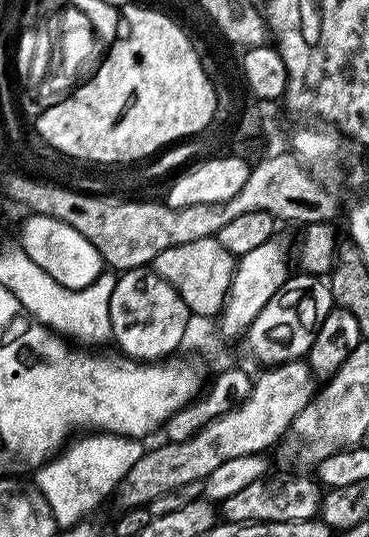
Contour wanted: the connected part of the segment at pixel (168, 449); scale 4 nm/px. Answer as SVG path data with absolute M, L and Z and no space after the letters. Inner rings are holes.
M305 360L285 361L282 365L271 365L254 377L254 390L232 411L212 419L196 435L183 441L166 441L155 449L147 448L140 459L136 459L128 475L116 490L117 508L140 509L149 507L160 495L184 487L184 483L202 482L212 475L220 463L228 459L240 459L240 455L265 454L279 444L290 432L290 424L308 407L316 392L316 378Z

